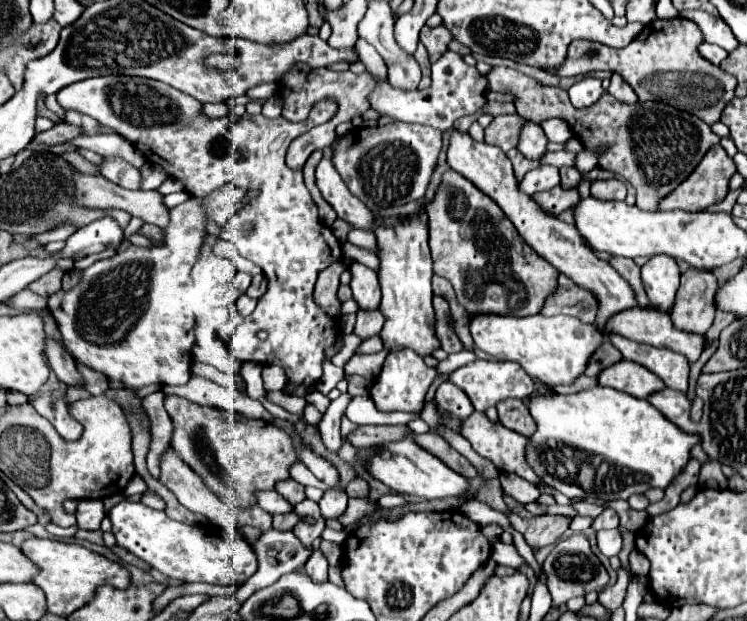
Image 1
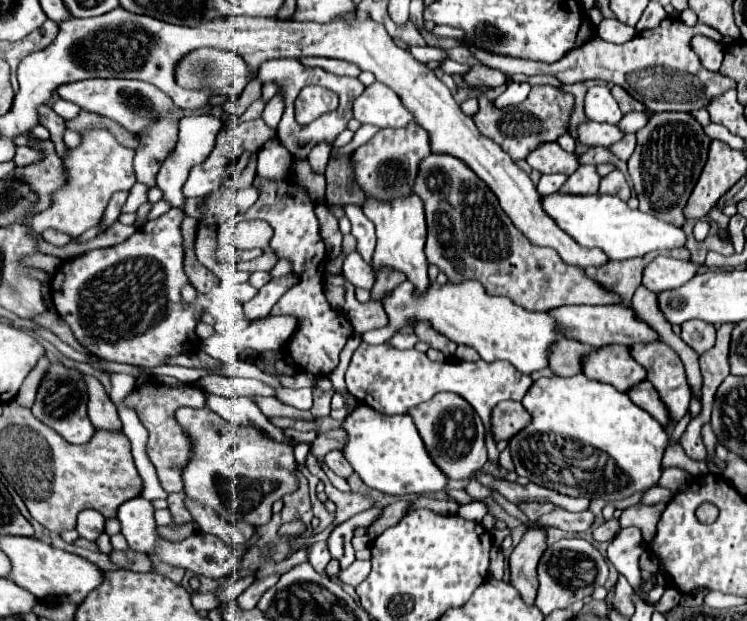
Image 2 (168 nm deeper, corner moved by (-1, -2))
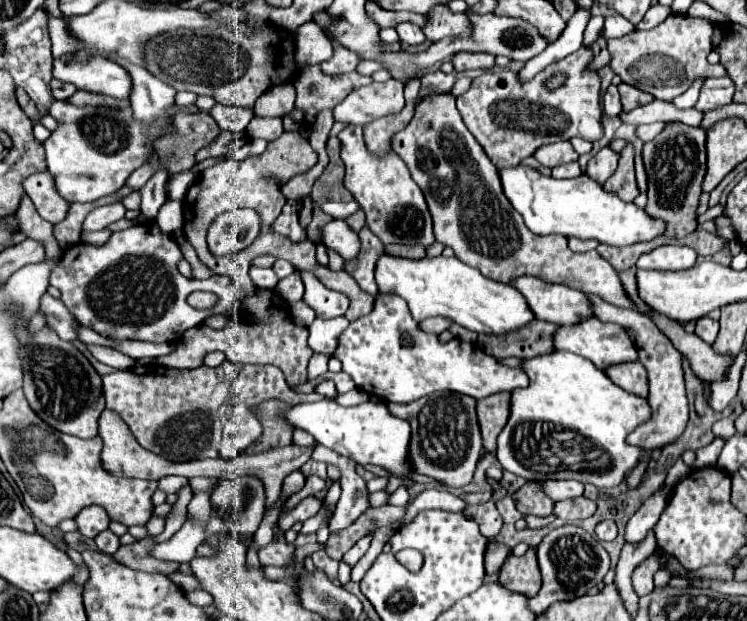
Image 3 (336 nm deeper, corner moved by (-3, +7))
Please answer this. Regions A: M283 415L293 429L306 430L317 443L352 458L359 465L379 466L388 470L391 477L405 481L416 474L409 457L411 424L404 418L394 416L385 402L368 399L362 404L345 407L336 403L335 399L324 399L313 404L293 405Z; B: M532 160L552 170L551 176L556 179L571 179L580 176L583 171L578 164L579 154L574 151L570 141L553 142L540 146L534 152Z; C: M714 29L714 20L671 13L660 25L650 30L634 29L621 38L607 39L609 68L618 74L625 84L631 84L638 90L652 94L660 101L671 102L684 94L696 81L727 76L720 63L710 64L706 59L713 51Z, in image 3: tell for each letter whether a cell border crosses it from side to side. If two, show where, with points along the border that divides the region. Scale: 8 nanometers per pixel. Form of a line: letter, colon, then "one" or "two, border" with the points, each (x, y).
A: one
B: two, border (577, 161), (561, 163), (550, 168)
C: one

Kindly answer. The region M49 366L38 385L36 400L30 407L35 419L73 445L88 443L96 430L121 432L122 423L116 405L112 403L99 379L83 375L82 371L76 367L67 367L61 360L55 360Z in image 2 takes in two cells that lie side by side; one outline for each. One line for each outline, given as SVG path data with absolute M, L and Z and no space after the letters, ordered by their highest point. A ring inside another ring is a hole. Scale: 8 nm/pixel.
M55 360L49 366L46 375L42 377L42 381L38 385L36 400L30 407L30 411L35 419L53 429L65 441L73 445L88 443L97 429L90 422L87 412L89 391L82 371L76 367L67 367L61 360Z
M88 374L83 376L89 391L87 412L94 428L112 433L121 432L122 423L118 410L104 390L101 381Z

